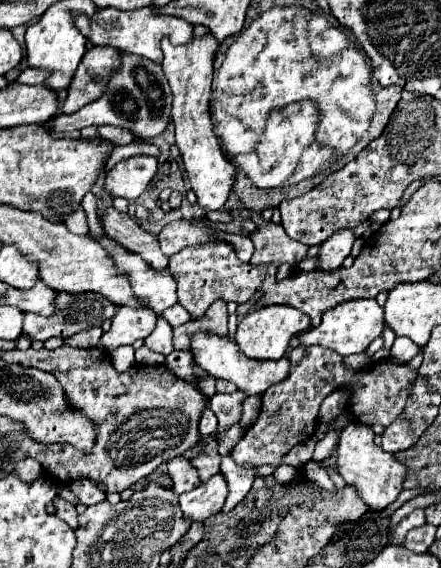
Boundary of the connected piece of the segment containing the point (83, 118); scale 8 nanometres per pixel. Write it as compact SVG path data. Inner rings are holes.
M122 53L122 57L124 57L122 67L112 73L108 89L98 101L84 105L84 109L72 115L56 115L44 127L48 131L64 133L64 131L74 131L74 129L84 129L88 125L96 125L96 127L114 125L114 127L130 129L140 139L150 139L150 137L160 135L170 121L170 109L172 109L172 93L162 73L162 67L154 61L148 61L144 57L136 57L130 53Z

